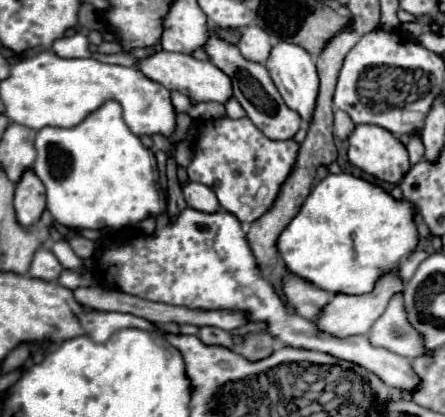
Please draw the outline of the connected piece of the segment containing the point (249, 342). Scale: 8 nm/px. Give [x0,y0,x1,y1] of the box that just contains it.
[240,332,274,362]

